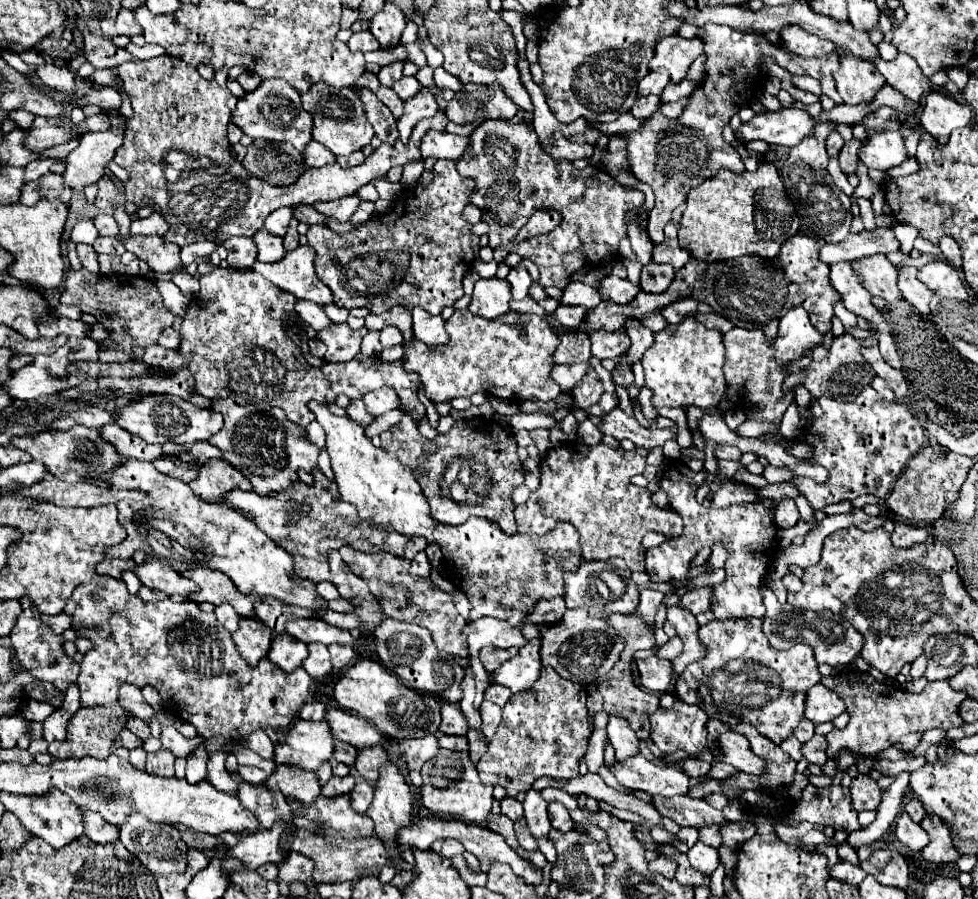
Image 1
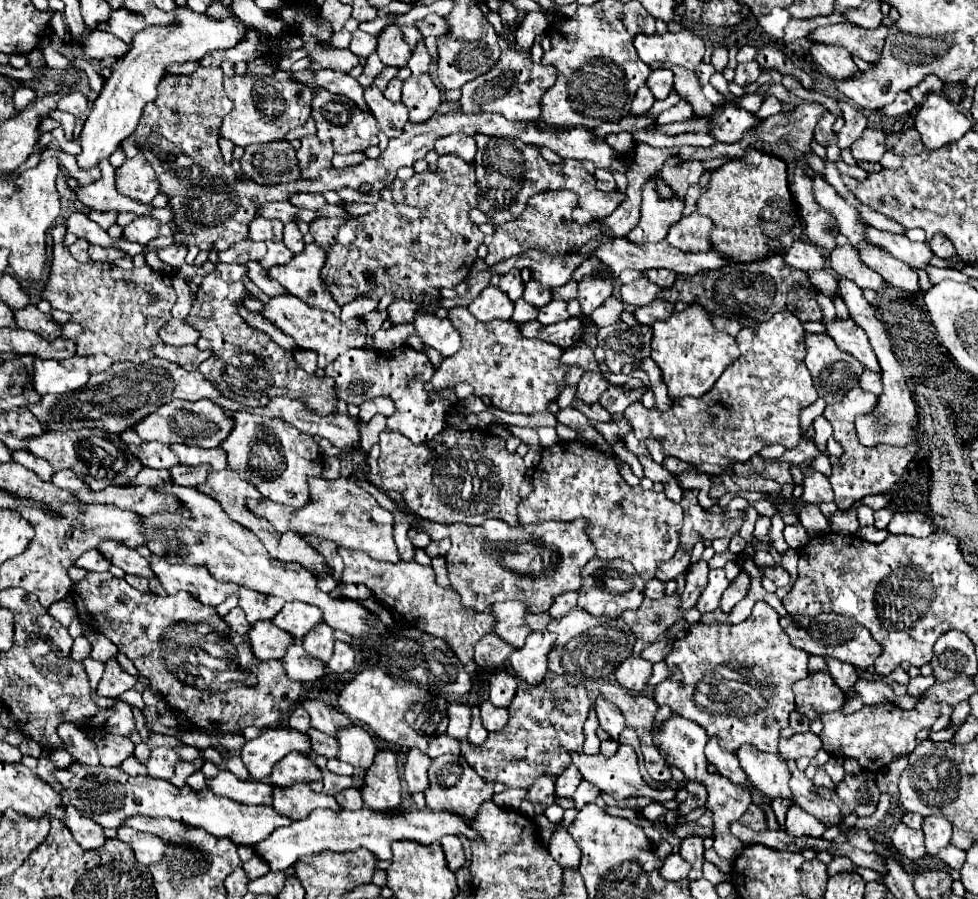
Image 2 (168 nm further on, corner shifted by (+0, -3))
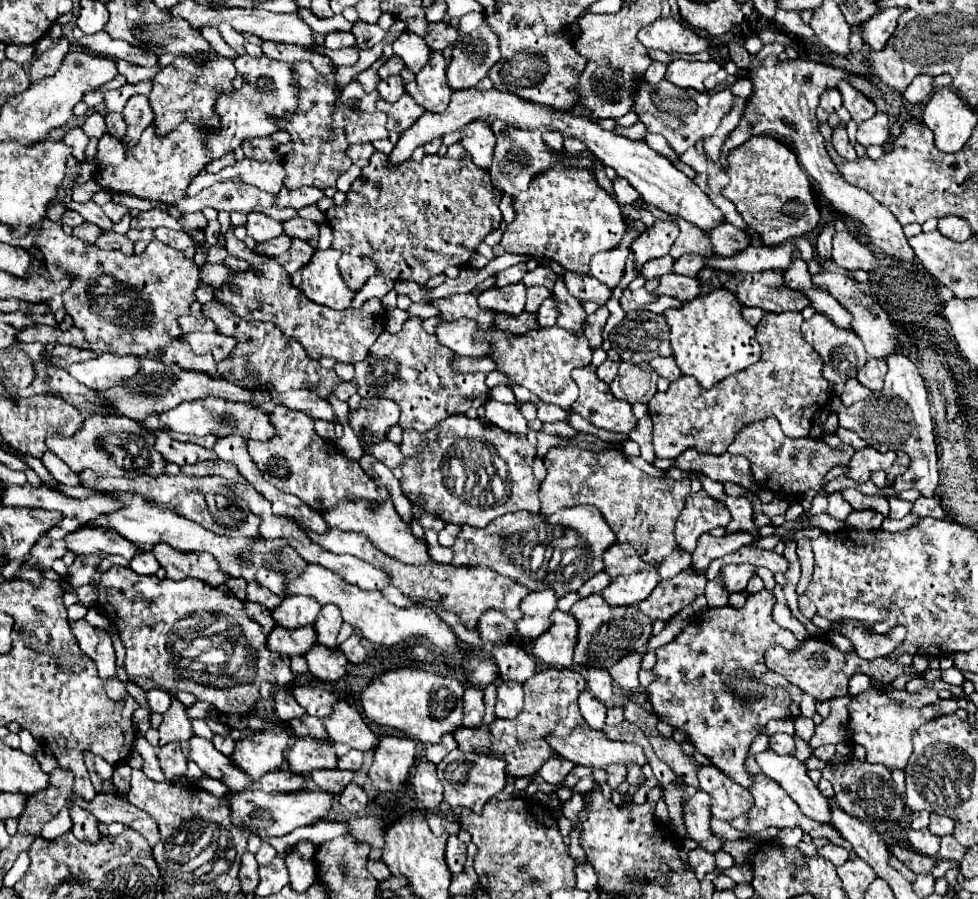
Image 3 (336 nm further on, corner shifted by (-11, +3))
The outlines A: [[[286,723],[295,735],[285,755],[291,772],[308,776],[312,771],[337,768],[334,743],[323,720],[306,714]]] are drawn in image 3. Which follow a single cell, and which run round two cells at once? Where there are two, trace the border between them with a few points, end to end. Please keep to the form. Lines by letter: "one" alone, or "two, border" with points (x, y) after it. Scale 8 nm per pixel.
A: two, border (295, 738), (306, 736), (329, 740)

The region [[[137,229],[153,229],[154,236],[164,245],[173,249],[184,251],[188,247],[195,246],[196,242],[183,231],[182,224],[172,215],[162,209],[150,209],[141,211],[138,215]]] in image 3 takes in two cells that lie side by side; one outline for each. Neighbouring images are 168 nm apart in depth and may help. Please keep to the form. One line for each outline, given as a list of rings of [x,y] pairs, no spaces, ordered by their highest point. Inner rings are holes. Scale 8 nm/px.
[[[150,209],[150,211],[141,211],[138,215],[137,229],[153,229],[168,228],[175,231],[183,230],[182,224],[172,215],[162,211],[162,209]]]
[[[158,228],[154,230],[154,236],[164,245],[169,245],[173,249],[184,251],[188,247],[195,246],[196,242],[183,230],[175,231],[168,228]]]

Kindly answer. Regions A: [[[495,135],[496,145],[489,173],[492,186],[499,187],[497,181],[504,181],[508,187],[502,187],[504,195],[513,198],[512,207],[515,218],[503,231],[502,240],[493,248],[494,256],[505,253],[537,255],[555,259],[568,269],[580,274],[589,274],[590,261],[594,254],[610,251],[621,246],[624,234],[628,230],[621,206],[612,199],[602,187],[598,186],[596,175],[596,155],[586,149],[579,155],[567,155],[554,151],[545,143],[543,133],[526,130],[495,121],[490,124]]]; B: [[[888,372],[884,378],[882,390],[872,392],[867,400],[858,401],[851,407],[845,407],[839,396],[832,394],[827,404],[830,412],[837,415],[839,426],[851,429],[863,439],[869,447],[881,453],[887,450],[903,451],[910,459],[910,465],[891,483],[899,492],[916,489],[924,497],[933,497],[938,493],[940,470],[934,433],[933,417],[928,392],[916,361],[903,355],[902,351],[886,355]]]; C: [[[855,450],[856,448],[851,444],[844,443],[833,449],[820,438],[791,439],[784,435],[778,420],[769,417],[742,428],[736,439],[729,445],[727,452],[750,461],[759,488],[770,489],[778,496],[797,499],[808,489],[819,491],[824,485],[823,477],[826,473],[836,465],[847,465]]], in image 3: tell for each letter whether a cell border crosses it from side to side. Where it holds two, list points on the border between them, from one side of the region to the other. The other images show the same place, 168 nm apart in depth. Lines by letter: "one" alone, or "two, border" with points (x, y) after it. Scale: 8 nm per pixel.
A: two, border (594, 176), (586, 169), (567, 169), (557, 165), (538, 174), (524, 191), (512, 197)
B: one
C: one

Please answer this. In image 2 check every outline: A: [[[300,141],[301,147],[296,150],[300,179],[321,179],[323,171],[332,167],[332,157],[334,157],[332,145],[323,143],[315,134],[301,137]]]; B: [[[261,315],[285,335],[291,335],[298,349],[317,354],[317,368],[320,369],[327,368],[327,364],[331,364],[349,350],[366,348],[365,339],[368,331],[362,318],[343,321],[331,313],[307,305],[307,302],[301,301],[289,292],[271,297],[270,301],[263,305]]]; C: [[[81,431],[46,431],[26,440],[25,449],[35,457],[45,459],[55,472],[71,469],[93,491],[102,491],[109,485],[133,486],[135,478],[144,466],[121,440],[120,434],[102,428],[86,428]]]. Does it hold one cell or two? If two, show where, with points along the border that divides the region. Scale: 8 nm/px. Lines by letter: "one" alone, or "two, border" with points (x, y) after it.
A: one
B: one
C: one

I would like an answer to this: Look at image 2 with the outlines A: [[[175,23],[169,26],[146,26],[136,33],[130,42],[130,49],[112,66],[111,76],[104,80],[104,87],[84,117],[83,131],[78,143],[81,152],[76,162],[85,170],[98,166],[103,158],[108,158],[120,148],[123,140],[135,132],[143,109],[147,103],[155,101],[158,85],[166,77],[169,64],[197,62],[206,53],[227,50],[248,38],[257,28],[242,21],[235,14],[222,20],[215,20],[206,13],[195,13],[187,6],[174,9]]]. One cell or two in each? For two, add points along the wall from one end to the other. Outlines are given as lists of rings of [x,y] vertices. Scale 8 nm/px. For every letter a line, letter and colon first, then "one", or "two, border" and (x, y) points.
A: one

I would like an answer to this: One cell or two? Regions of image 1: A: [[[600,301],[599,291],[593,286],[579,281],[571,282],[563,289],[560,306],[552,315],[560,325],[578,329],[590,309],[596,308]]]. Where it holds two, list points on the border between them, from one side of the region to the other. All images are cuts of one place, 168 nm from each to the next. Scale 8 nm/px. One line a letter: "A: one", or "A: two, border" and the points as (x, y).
A: two, border (560, 304), (583, 305), (589, 309)

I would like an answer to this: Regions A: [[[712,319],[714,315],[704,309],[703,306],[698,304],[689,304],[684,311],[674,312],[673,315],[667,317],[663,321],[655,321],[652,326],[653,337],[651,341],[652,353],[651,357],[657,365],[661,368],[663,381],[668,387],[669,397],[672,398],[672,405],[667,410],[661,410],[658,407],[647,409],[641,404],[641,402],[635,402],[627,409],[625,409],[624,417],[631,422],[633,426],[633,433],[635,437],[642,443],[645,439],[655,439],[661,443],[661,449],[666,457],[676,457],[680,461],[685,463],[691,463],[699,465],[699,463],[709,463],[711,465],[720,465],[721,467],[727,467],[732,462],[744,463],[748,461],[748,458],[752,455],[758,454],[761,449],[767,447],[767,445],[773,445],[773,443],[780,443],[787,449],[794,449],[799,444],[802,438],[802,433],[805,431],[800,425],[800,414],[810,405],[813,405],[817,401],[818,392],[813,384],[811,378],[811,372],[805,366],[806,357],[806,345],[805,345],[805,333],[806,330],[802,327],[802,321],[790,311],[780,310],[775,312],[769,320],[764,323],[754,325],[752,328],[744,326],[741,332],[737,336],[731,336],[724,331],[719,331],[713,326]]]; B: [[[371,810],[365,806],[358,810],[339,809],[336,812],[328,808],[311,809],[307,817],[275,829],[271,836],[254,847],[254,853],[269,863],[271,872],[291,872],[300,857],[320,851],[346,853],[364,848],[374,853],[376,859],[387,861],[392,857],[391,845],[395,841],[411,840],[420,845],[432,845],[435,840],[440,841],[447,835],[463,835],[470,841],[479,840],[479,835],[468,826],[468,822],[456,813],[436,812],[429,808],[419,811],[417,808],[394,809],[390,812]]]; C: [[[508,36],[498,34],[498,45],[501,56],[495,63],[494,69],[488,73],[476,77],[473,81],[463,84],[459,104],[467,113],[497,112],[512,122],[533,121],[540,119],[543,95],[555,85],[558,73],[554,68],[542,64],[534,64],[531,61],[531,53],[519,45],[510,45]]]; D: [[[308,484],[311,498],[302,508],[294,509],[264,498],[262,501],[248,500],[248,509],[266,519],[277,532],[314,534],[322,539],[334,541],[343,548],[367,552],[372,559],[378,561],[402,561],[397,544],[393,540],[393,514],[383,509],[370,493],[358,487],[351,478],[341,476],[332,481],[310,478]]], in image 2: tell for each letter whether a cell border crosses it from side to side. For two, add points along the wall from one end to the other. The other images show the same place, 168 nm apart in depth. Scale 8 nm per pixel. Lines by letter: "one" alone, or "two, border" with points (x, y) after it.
A: two, border (736, 336), (739, 355), (709, 390), (697, 397), (675, 396), (672, 399)
B: one
C: one
D: one

